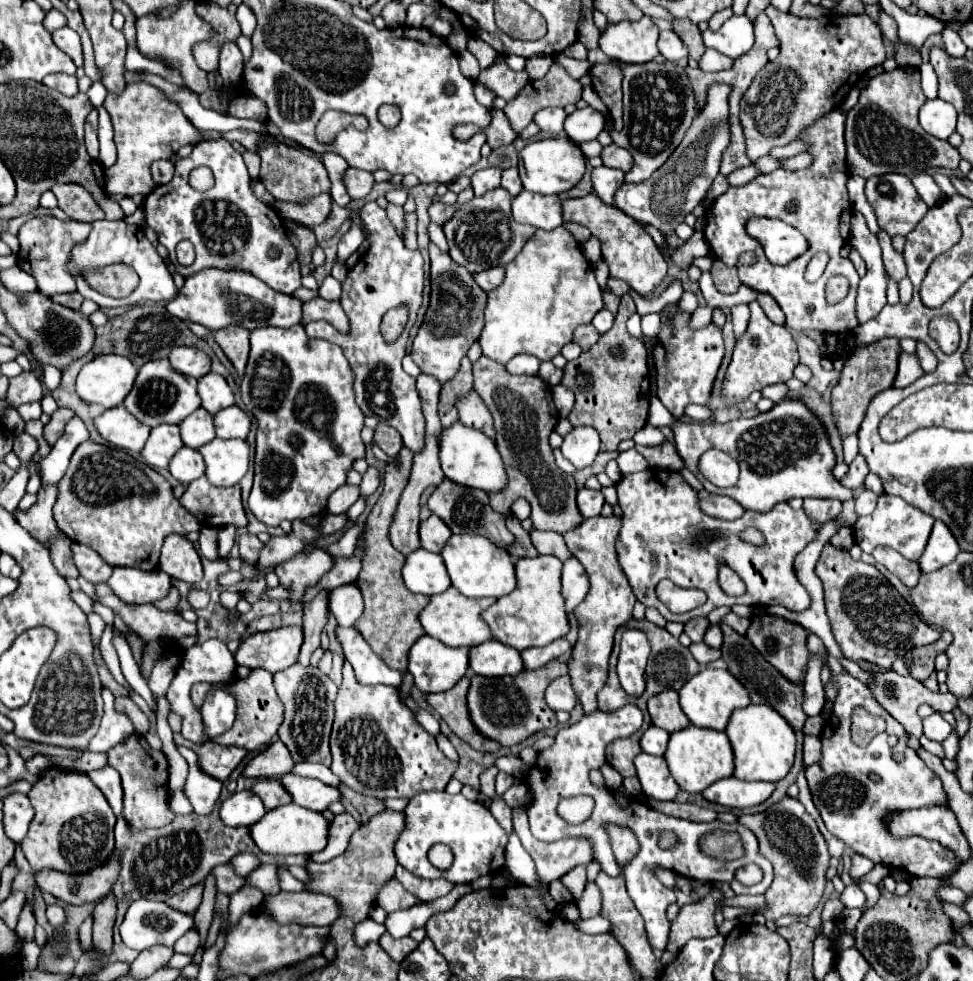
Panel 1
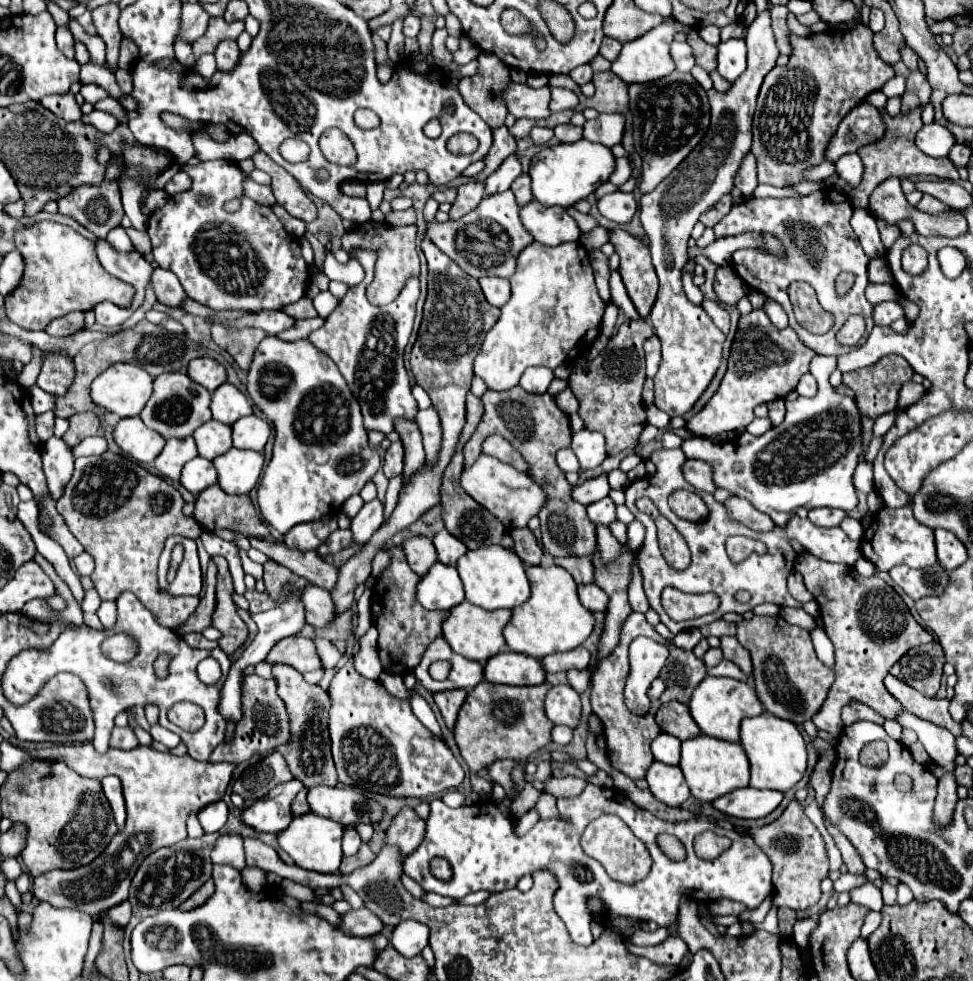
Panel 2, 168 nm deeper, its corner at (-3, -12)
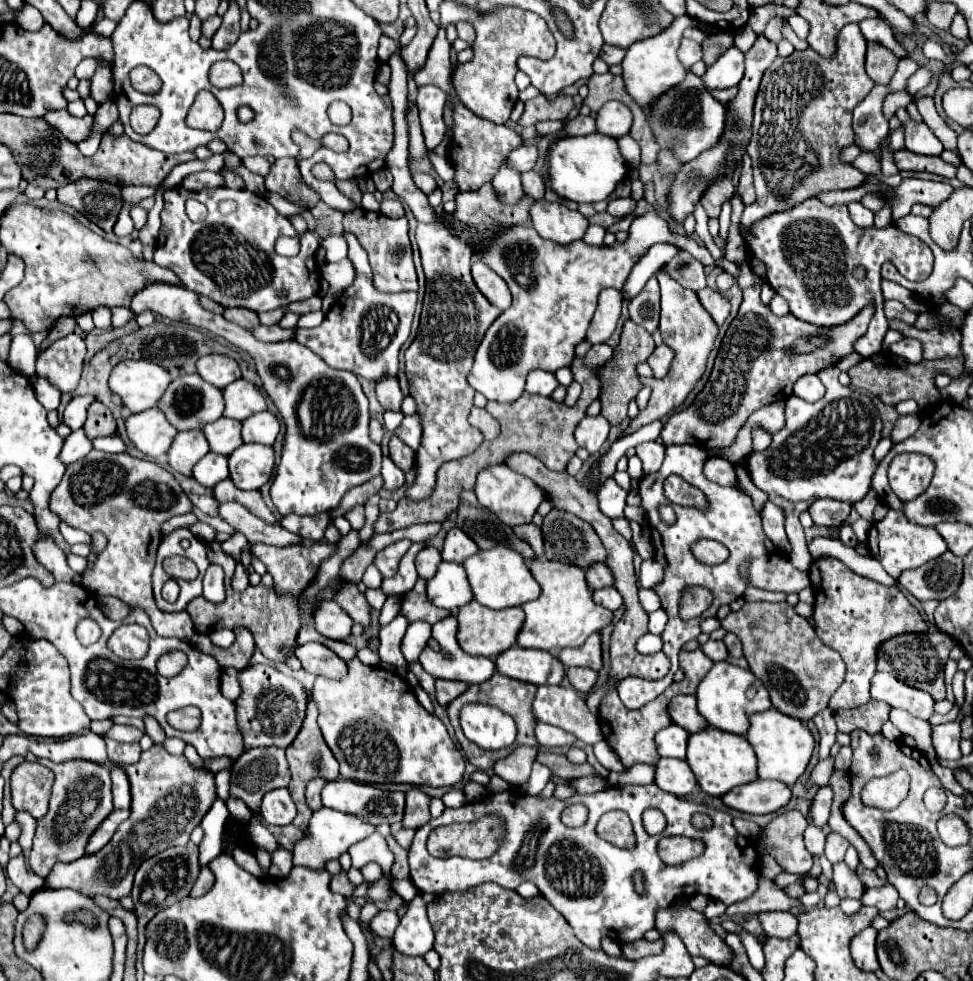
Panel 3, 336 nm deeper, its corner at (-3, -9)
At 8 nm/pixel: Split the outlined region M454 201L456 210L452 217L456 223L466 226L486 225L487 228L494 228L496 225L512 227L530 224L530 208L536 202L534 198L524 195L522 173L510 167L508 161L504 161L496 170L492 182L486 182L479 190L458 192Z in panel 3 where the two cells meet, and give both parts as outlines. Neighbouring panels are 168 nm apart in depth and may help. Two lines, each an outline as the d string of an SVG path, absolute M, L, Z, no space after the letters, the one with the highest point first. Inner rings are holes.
M504 161L500 168L496 170L492 180L498 198L505 204L518 203L524 196L522 186L522 173L510 167L508 161Z
M486 182L479 190L458 192L454 201L456 210L452 217L456 223L486 225L487 228L530 224L530 208L536 202L524 195L518 203L505 204L498 198L492 182Z

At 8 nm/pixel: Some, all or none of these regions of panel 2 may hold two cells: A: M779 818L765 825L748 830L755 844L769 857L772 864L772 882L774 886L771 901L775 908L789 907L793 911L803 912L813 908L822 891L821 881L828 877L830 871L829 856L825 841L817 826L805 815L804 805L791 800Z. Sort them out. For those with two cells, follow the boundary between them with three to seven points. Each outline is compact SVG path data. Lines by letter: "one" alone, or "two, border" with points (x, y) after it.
A: one

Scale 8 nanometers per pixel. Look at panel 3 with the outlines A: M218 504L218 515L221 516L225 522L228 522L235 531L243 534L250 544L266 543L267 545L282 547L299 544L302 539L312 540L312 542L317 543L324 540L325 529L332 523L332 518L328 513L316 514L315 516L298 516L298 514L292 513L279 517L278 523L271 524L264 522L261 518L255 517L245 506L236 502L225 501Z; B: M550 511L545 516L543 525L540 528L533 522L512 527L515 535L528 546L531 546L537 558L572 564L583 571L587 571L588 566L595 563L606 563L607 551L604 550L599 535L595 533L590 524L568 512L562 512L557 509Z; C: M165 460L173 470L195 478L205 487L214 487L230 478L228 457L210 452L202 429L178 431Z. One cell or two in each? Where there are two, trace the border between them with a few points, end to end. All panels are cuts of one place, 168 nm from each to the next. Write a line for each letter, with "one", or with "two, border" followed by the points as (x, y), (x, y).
A: two, border (278, 522), (284, 529), (295, 533), (301, 539)
B: two, border (540, 527), (543, 536), (544, 558)
C: two, border (209, 450), (192, 468), (192, 476)

